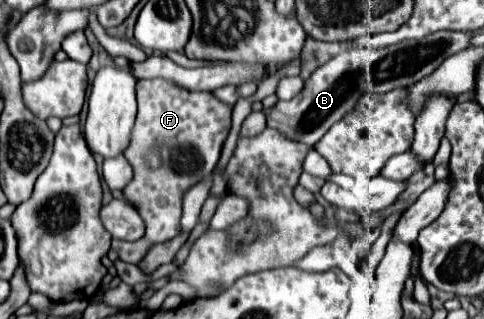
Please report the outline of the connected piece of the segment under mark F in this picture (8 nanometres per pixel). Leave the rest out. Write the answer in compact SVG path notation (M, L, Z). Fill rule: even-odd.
M163 78L137 80L135 96L139 106L137 120L131 132L131 144L123 154L129 164L133 164L135 178L123 192L135 204L147 226L147 232L139 242L113 240L111 244L119 258L131 264L137 264L147 254L149 246L157 242L169 242L171 238L181 234L183 196L191 186L209 178L215 170L223 142L231 128L233 110L233 106L215 98L213 92L187 90ZM153 148L159 148L161 152L159 168L149 168L149 164L145 164L145 158Z

